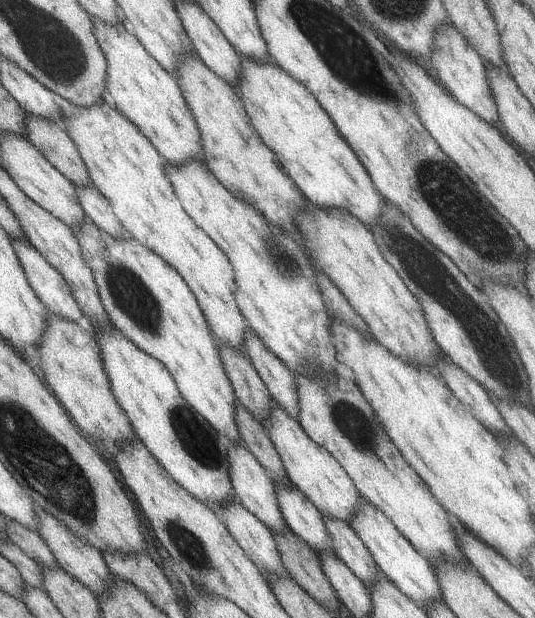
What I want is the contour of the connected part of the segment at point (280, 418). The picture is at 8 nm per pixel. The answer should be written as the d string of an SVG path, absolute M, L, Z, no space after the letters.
M273 400L272 407L272 413L262 425L267 429L280 456L287 479L310 499L322 515L349 523L353 513L358 512L359 501L362 499L350 476L326 449L306 435L295 417L289 416L285 409L280 408Z

